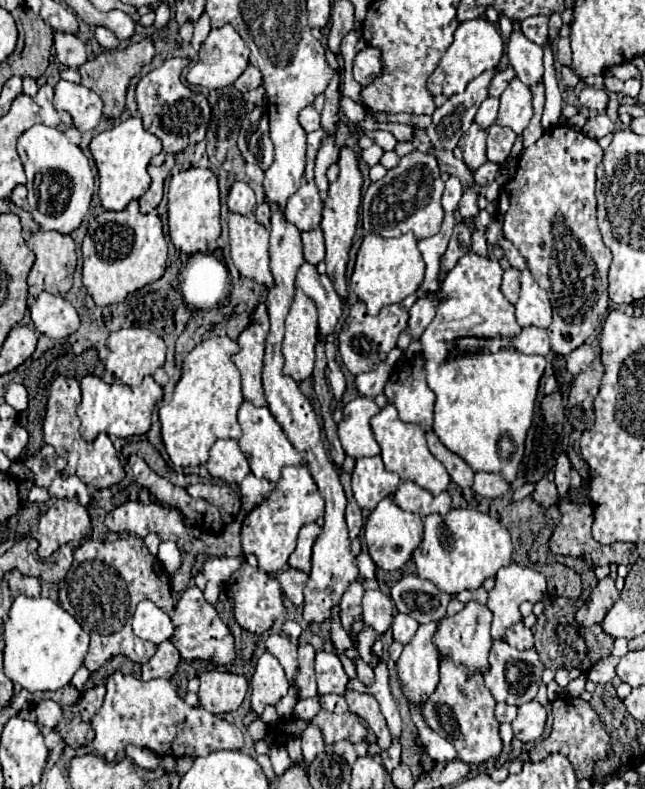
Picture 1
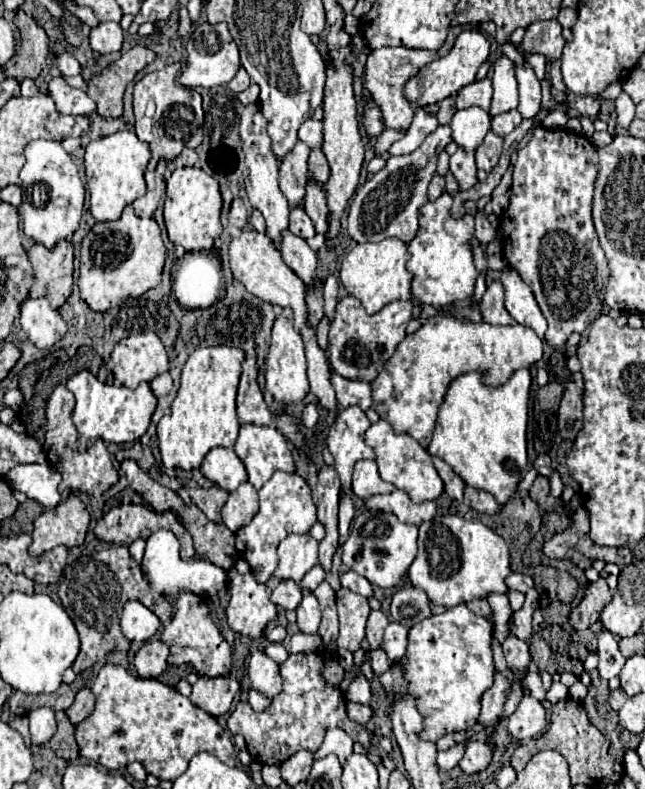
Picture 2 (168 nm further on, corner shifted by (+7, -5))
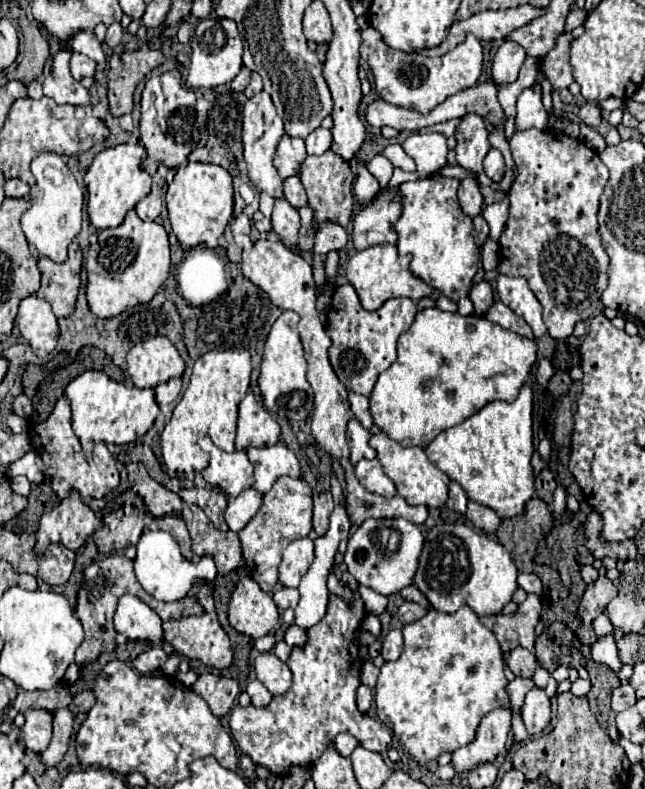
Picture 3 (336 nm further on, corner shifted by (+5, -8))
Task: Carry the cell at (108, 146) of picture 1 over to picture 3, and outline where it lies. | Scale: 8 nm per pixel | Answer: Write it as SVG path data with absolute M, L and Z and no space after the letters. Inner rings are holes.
M123 143L115 147L107 147L101 153L97 153L93 165L85 173L85 185L87 185L87 215L95 229L103 231L109 227L119 227L127 215L129 209L137 205L139 199L143 199L151 191L151 177L141 169L141 163L145 159L145 149L139 143Z

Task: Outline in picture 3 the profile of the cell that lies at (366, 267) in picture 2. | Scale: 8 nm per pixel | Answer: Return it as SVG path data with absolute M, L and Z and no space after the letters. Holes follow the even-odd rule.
M389 243L375 245L365 251L355 253L347 265L347 279L355 287L363 309L375 311L391 297L409 297L413 301L419 301L421 297L429 297L435 289L431 285L427 285L425 281L421 281L419 277L415 277L409 269L409 263L411 263L411 255L401 257L397 253L397 247L389 245Z

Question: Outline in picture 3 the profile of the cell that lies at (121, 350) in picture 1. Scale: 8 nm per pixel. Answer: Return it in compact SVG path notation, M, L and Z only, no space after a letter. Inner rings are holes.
M163 335L137 343L127 355L129 375L135 387L157 387L171 377L181 377L185 361L177 347Z

